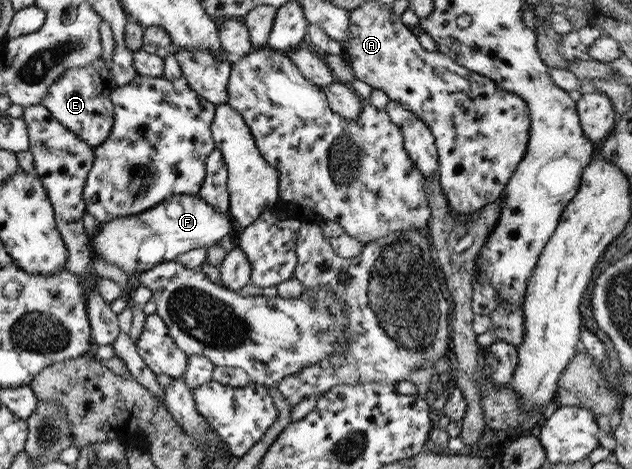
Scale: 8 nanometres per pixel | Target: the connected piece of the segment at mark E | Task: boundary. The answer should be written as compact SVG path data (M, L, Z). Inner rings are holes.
M98 58L85 68L72 68L56 80L43 97L42 106L51 112L69 132L78 136L92 147L103 144L108 139L113 126L113 103L111 91L116 87L104 58Z

